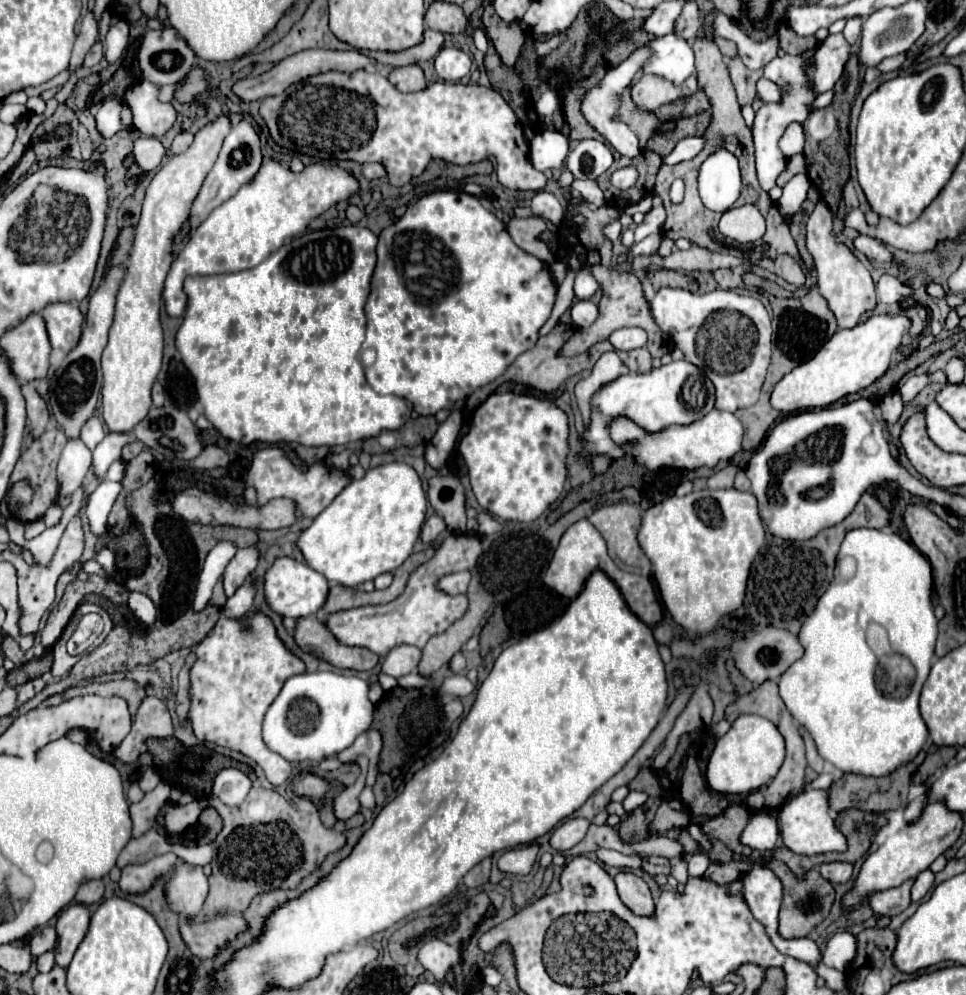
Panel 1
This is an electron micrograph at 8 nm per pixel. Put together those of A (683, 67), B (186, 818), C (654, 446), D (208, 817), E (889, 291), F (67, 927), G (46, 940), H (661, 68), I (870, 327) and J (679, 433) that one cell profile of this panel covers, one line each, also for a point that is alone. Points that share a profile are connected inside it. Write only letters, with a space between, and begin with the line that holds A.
A H
B
C J
D
E
F
G
I

